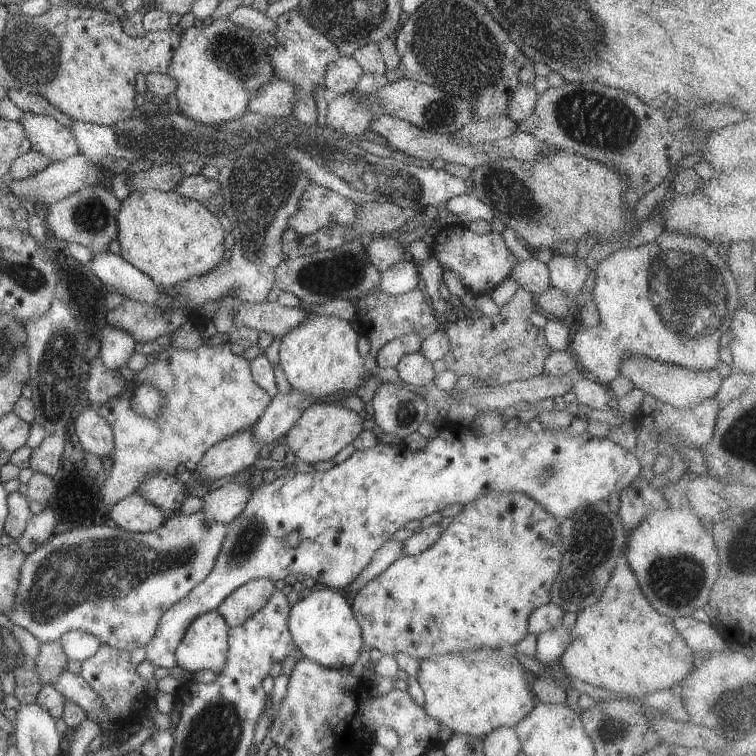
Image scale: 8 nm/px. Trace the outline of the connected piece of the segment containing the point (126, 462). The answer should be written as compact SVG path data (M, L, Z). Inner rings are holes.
M215 339L204 342L194 350L167 347L158 354L155 362L147 363L141 371L134 373L123 394L95 407L99 416L107 421L113 435L113 450L109 456L111 469L99 484L99 494L103 502L112 505L129 493L133 493L141 480L153 471L173 475L175 467L182 465L193 475L205 450L223 438L230 437L239 429L253 426L271 399L270 394L253 380L249 361L233 354L229 349L229 342ZM140 384L155 387L164 398L162 410L154 419L139 416L130 407L132 392Z

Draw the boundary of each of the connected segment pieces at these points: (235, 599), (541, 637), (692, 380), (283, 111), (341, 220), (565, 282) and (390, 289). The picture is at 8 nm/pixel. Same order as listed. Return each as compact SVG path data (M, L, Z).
M263 577L248 580L223 599L216 608L217 612L221 614L229 628L239 626L265 606L276 590L273 584L274 581Z
M564 612L562 623L557 628L540 632L536 636L536 647L533 657L543 665L548 665L549 667L555 665L569 644L568 630L575 622L575 619L576 614L574 612Z
M639 355L621 359L618 364L618 374L628 378L634 387L640 388L644 394L659 398L661 402L667 402L676 409L688 409L702 400L713 397L721 382L715 368L708 371L694 371L679 365L660 363Z
M273 78L263 83L259 90L248 100L246 110L261 116L290 116L290 109L294 102L294 90L291 84Z
M310 182L299 197L297 210L287 219L288 228L301 238L323 226L351 226L356 205L351 199Z
M553 253L546 265L550 286L558 288L561 292L565 292L565 294L573 294L573 296L579 293L589 274L583 259L575 255L562 256Z
M405 258L386 268L377 282L377 288L384 293L398 295L420 286L418 269L415 264Z

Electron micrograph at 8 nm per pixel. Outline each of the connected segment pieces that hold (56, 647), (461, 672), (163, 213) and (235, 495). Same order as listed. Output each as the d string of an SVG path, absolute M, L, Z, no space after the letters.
M58 640L40 643L35 664L42 686L50 685L59 676L59 673L65 669L67 659Z
M500 649L495 650L466 650L460 653L445 653L442 655L433 655L427 658L418 659L418 668L416 670L416 680L423 692L424 705L421 707L427 716L434 718L449 733L458 735L469 735L472 737L483 738L488 732L499 727L514 727L533 707L533 695L529 684L525 679L523 667L509 653L503 653Z
M129 191L115 215L119 254L134 269L146 274L158 287L170 287L198 277L223 260L223 237L215 212L175 191Z
M234 480L208 491L202 497L201 510L205 518L226 525L245 506L250 490L251 486L240 486Z

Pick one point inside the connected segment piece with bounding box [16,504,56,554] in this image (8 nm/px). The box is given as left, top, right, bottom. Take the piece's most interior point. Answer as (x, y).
(39, 528)

